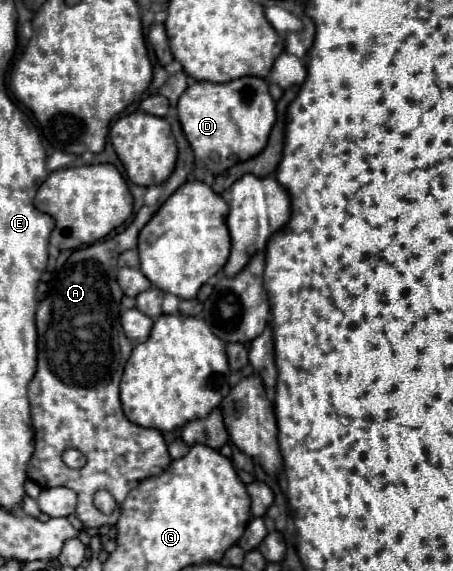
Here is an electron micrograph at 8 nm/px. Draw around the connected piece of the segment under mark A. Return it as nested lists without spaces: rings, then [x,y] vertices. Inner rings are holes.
[[[157,205],[141,207],[133,219],[133,223],[119,235],[93,243],[85,249],[73,251],[67,265],[55,275],[51,289],[47,297],[37,307],[37,331],[39,331],[39,363],[37,373],[33,381],[29,383],[29,401],[31,401],[31,419],[35,431],[35,453],[29,461],[27,475],[41,487],[69,487],[77,493],[77,511],[75,517],[85,527],[103,527],[103,525],[115,525],[121,515],[121,503],[135,487],[135,483],[141,483],[143,479],[149,479],[151,475],[161,475],[171,465],[171,455],[167,451],[167,443],[157,429],[139,427],[125,419],[121,401],[119,401],[119,379],[123,371],[123,363],[127,363],[127,353],[131,353],[133,343],[125,339],[121,333],[121,289],[117,285],[115,273],[117,273],[117,257],[137,247],[139,231],[147,225],[151,215],[159,209]],[[65,449],[77,449],[87,457],[87,463],[81,469],[71,469],[63,463],[61,453]],[[99,489],[109,491],[119,507],[111,515],[103,515],[95,505],[93,497]]]

